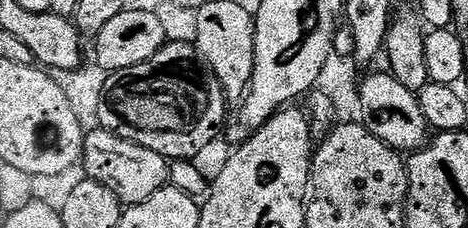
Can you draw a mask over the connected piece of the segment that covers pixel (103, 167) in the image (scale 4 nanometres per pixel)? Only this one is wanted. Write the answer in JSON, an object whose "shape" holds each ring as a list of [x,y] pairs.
{"shape":[[[101,126],[95,129],[95,132],[87,131],[82,141],[81,167],[86,167],[85,175],[89,179],[100,182],[100,186],[108,186],[108,190],[112,190],[123,205],[144,202],[144,198],[152,198],[156,190],[170,184],[170,164],[165,156],[156,154],[156,150],[128,142]]]}

